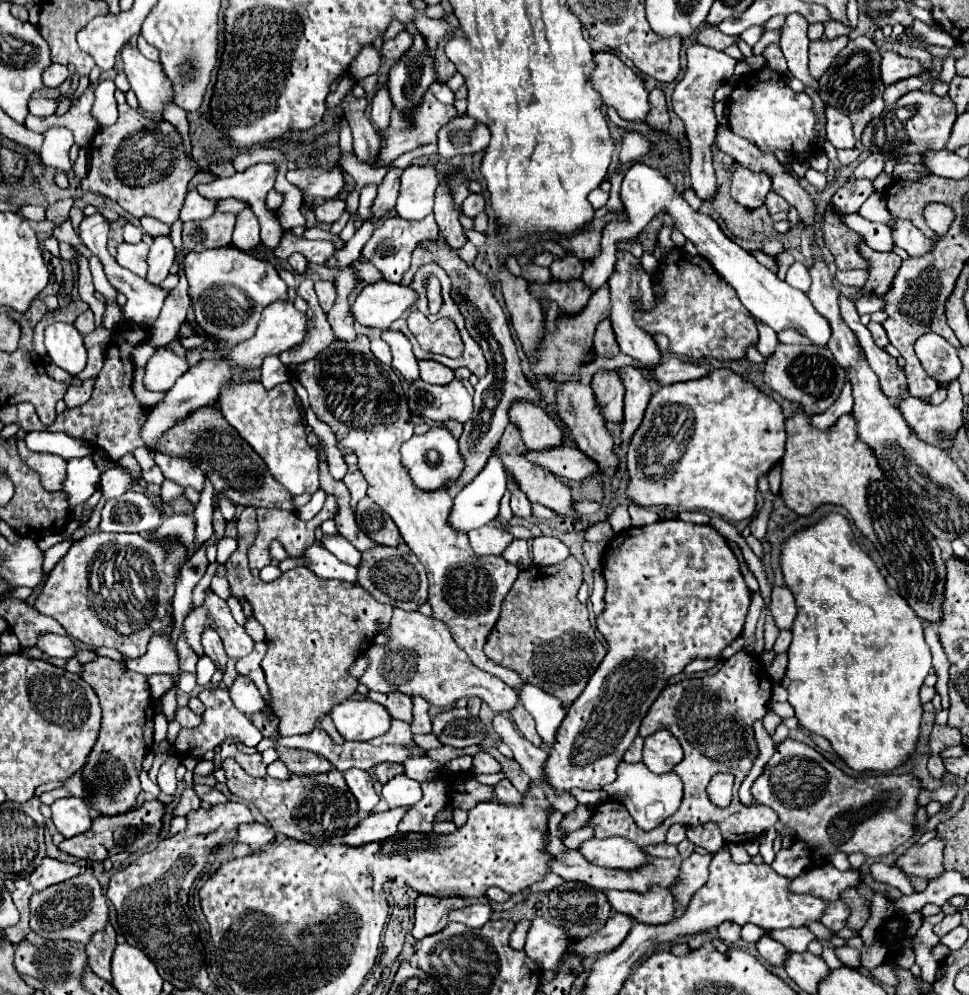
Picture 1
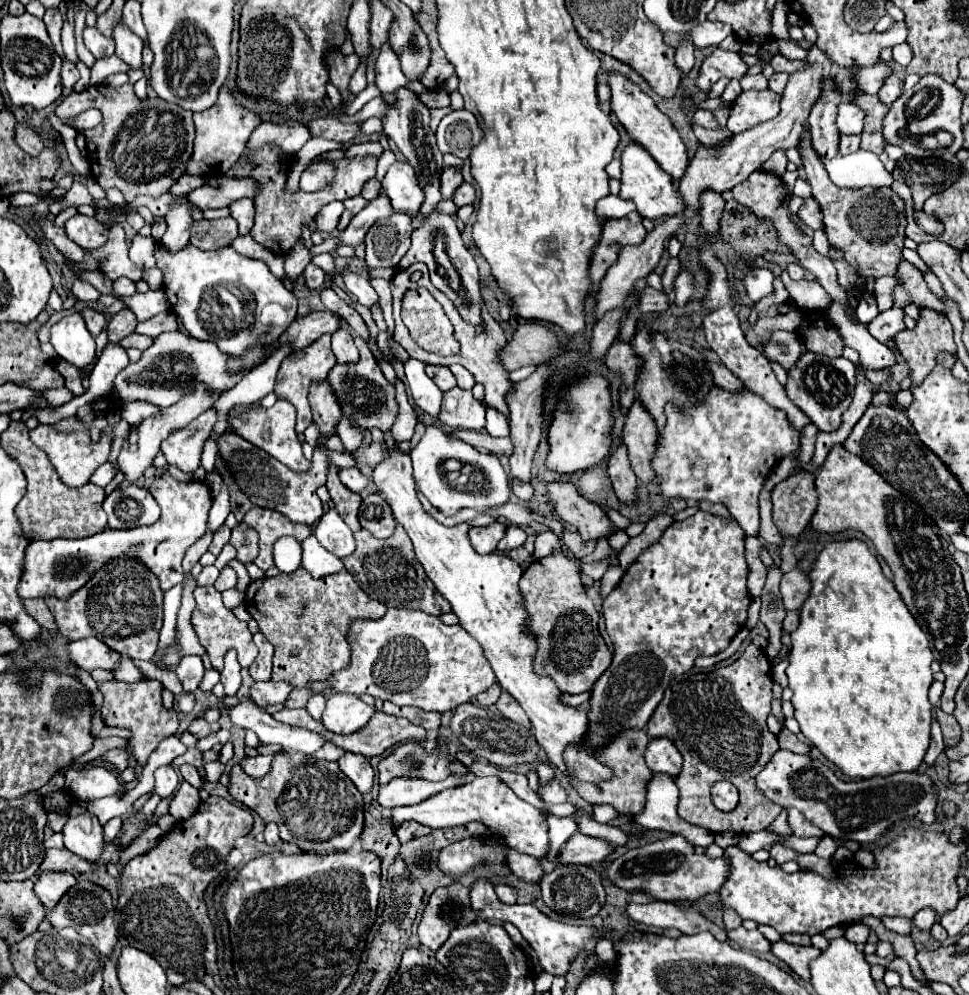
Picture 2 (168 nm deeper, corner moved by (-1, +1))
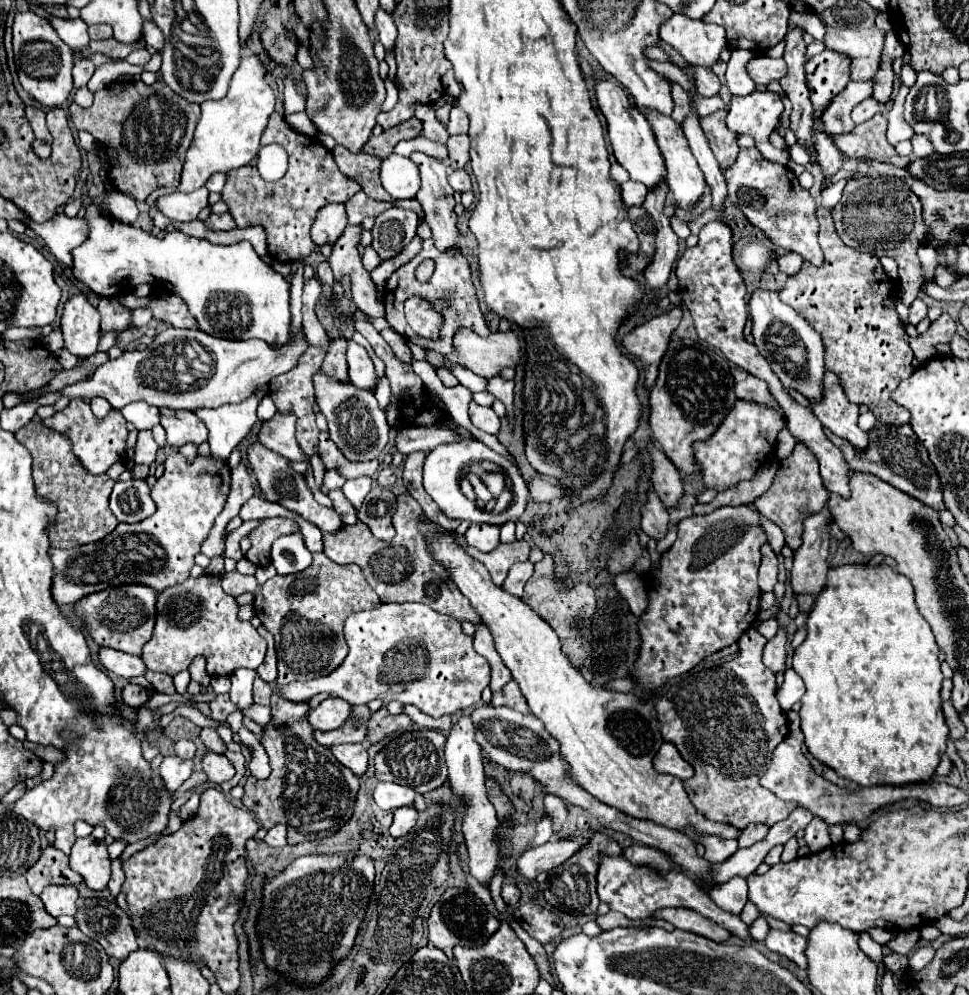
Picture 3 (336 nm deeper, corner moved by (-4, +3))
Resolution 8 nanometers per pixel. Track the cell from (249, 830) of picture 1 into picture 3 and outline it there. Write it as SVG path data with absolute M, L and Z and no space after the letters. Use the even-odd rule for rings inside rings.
M274 825L274 827L266 833L264 841L266 841L270 847L284 847L284 845L286 845L286 825Z

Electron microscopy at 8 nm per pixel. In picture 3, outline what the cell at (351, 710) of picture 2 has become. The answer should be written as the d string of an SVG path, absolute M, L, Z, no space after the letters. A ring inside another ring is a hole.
M330 697L330 699L322 701L316 709L310 709L308 723L316 731L332 731L332 729L338 729L338 725L342 725L342 721L346 721L346 717L350 717L348 713L350 713L348 701Z

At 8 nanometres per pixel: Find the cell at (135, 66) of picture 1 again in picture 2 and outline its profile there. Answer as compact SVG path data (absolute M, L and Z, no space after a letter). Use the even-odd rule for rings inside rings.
M117 25L117 27L115 27L113 37L115 37L115 43L117 43L115 55L117 55L121 61L125 61L129 67L133 67L133 69L143 69L143 61L141 61L143 41L141 41L135 33L127 31L127 27L123 27L123 25Z

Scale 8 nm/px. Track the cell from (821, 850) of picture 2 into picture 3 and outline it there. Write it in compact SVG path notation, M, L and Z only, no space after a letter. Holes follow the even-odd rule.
M814 817L810 821L810 825L806 827L806 837L804 839L808 841L812 853L818 853L818 851L822 851L822 849L832 845L832 841L828 837L828 825L820 817Z

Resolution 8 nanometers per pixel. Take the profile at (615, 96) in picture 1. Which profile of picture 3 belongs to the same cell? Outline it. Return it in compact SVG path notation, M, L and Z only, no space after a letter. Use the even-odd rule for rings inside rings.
M646 111L644 113L648 123L652 125L652 131L656 135L656 141L658 141L658 147L662 151L662 157L666 161L666 171L668 171L668 187L670 191L674 193L674 199L676 199L676 205L682 207L682 209L692 209L700 199L702 199L702 193L706 191L706 181L700 173L700 167L698 163L694 161L694 155L690 153L690 147L688 147L688 141L686 141L686 135L682 133L682 127L670 119L670 117L664 117L662 113L654 113L654 111Z

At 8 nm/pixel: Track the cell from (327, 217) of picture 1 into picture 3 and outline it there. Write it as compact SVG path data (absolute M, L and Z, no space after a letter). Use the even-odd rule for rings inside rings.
M326 205L318 211L318 217L312 225L312 241L322 247L324 243L334 245L336 239L344 233L348 217L344 205Z

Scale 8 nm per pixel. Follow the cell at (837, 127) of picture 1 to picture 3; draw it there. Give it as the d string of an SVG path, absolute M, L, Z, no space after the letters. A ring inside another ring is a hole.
M868 97L866 101L862 101L854 111L852 111L852 121L854 123L862 123L868 121L870 117L874 117L876 113L882 111L882 105L878 101L874 101L872 97Z

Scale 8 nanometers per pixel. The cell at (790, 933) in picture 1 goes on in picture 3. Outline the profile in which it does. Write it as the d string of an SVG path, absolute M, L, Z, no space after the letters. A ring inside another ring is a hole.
M758 917L752 925L750 925L750 935L756 939L756 941L764 941L766 937L766 933L770 931L770 927L768 927L768 923L766 923L766 919L764 917Z

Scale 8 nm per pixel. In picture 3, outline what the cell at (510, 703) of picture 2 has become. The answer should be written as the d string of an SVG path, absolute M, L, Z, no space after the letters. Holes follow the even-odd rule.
M510 681L500 691L494 691L490 705L494 705L494 707L510 707L510 709L516 709L520 713L528 713L530 711L516 681Z

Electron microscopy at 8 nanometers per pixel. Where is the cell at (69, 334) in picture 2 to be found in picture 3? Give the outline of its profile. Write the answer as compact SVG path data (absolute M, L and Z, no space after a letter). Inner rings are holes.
M74 293L62 313L64 347L76 357L90 357L100 341L100 313L84 293Z

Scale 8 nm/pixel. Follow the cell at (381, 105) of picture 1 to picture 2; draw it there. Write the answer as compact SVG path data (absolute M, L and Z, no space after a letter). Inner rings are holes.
M389 45L383 47L383 51L377 57L377 63L375 63L375 83L377 83L377 87L379 87L379 91L383 95L393 93L399 87L411 87L411 89L419 91L417 81L411 83L409 79L405 79L403 71L401 71L401 65L399 65L399 57L391 51Z

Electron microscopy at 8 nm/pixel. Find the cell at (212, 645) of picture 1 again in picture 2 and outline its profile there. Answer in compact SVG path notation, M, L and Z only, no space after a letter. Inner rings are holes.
M229 649L227 653L225 653L225 665L223 665L223 669L221 669L221 683L225 685L225 695L235 695L237 693L237 689L239 689L239 685L241 685L241 675L239 675L239 671L241 671L241 665L237 663L237 657L235 657L235 651L233 649Z

